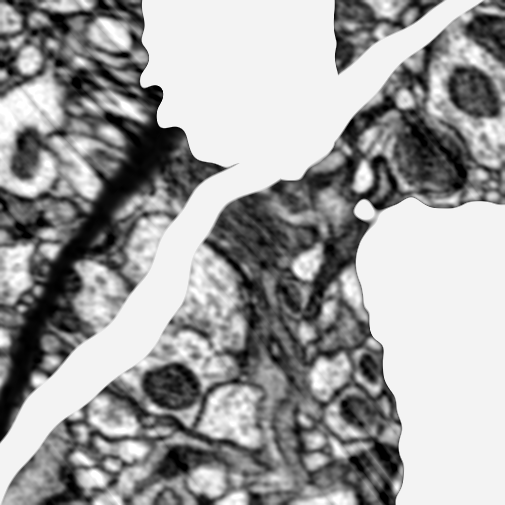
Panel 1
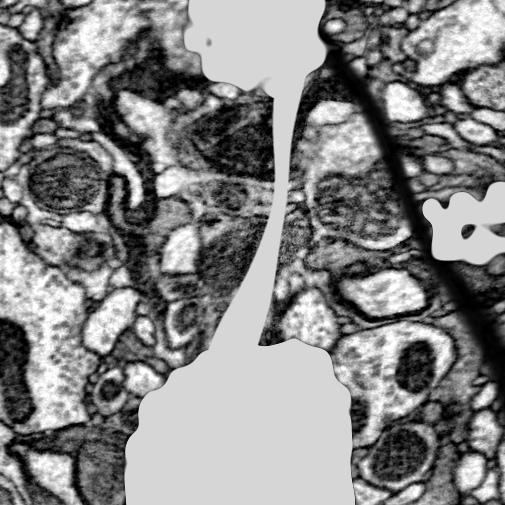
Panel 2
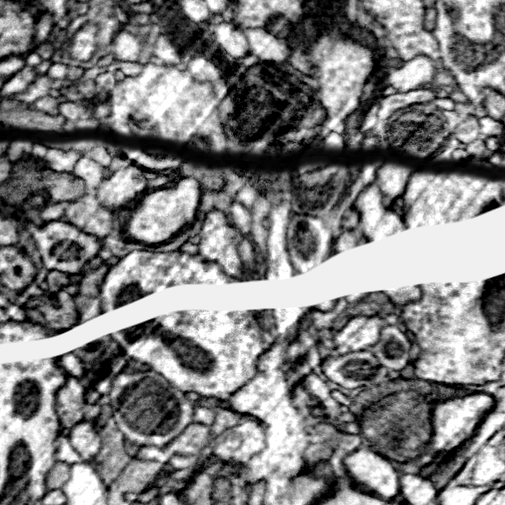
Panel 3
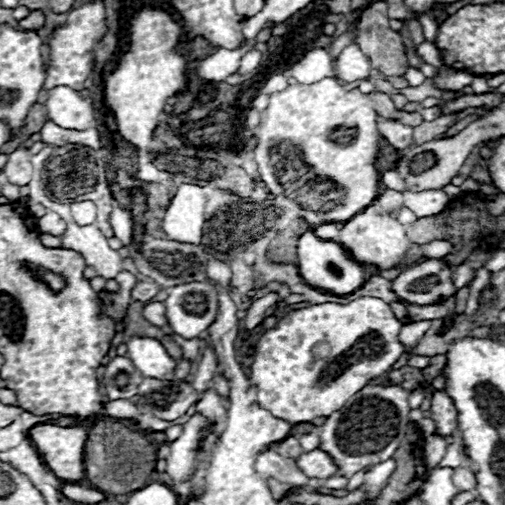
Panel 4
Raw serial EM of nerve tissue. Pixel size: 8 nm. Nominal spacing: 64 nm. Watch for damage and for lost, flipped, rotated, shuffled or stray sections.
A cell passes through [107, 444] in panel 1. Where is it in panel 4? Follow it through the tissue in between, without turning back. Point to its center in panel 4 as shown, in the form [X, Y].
[318, 464]

